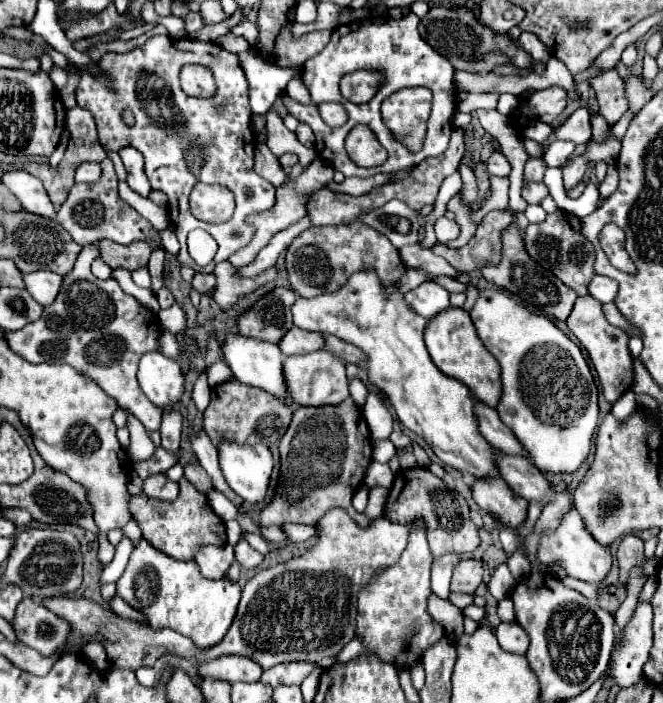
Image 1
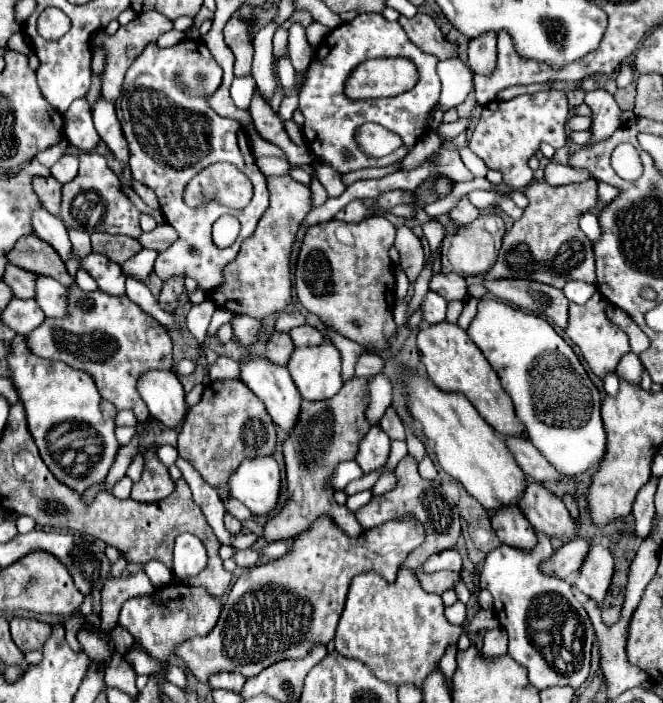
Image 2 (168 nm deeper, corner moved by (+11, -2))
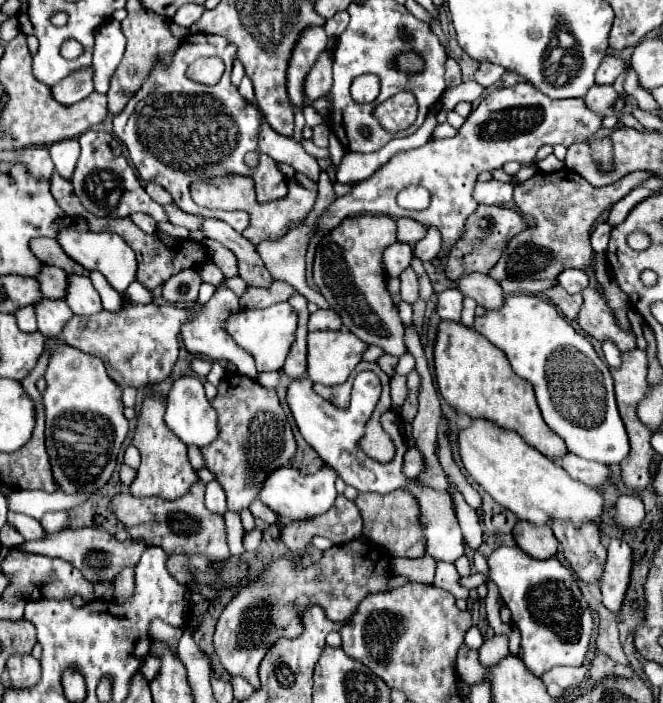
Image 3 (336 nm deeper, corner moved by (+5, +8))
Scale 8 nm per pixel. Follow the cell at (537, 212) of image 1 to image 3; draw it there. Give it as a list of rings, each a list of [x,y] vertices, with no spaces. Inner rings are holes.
[[[494,179],[488,183],[476,183],[472,197],[478,205],[504,205],[512,201],[512,191],[514,191],[512,185]]]

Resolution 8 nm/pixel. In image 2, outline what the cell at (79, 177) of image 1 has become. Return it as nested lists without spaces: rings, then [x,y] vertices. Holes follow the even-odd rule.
[[[66,153],[58,163],[54,163],[54,165],[50,167],[50,171],[52,171],[52,175],[54,175],[60,183],[68,183],[68,181],[72,181],[72,179],[78,175],[78,157]]]

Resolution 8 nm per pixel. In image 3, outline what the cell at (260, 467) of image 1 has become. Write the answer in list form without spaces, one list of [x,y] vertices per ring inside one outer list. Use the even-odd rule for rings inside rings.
[[[324,465],[324,469],[320,469],[314,475],[302,475],[294,467],[282,467],[270,473],[270,477],[266,479],[266,485],[262,487],[260,493],[260,501],[268,505],[272,511],[276,511],[280,517],[284,517],[286,521],[306,521],[326,513],[334,505],[336,495],[332,495],[332,489],[336,477],[338,475],[330,469],[330,465]]]

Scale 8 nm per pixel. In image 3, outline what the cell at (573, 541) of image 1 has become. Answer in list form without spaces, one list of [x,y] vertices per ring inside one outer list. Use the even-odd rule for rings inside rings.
[[[612,539],[608,545],[608,561],[602,575],[602,603],[612,611],[620,613],[626,589],[630,585],[632,571],[632,549],[626,541]]]

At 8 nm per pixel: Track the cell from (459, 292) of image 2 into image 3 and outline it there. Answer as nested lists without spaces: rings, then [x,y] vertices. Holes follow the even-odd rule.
[[[470,273],[470,277],[462,277],[462,281],[456,281],[456,285],[464,293],[464,297],[472,297],[484,309],[500,309],[504,305],[500,283],[490,281],[488,275]]]

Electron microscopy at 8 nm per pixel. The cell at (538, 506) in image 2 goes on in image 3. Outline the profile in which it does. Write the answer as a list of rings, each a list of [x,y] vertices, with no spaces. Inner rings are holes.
[[[552,521],[550,527],[560,541],[562,553],[574,575],[588,585],[598,587],[606,563],[606,547],[600,545],[600,529],[596,525],[574,529],[574,525],[566,521]]]

